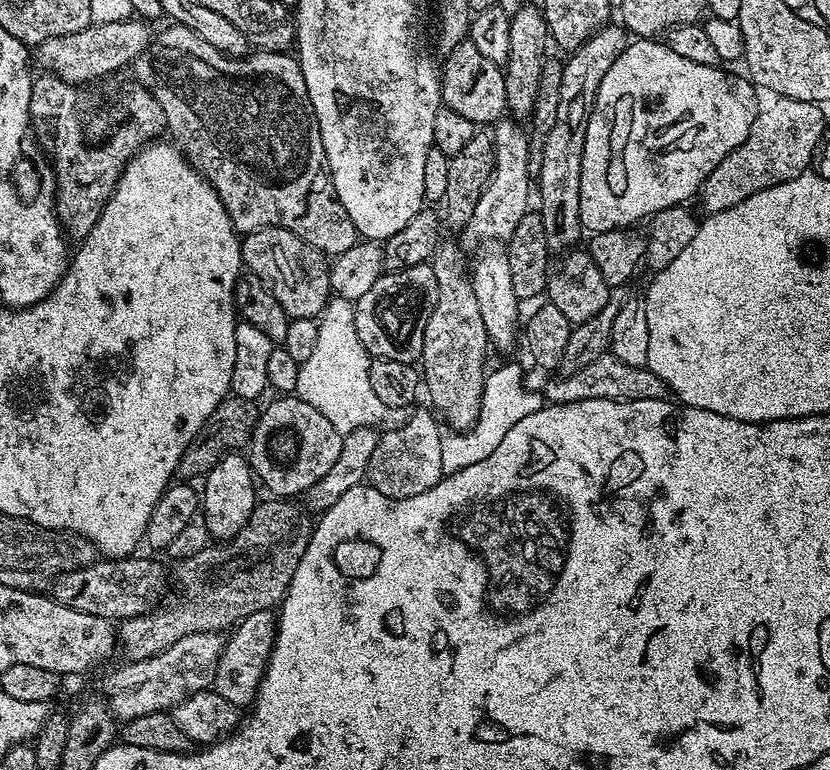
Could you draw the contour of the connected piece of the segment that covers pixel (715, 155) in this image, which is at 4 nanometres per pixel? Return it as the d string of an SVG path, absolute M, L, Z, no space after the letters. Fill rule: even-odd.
M636 38L629 43L628 48L606 70L606 78L598 86L596 101L592 107L592 112L588 116L586 126L586 138L582 146L582 176L580 178L580 227L585 233L595 234L614 230L615 228L631 229L641 220L647 221L649 218L659 214L667 208L681 207L688 199L695 197L699 193L700 187L706 182L710 170L730 154L742 142L746 142L746 134L750 134L750 126L754 126L754 118L758 111L756 95L758 89L747 75L735 76L732 72L723 72L722 67L717 65L699 65L697 62L690 62L687 58L682 58L674 50L668 48L664 42L657 42L652 38Z

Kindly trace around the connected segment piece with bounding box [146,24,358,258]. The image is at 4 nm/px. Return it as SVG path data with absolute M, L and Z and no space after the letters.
M172 24L165 32L157 31L148 46L148 80L146 87L158 98L162 110L168 119L168 128L173 132L175 143L182 146L184 156L194 165L204 178L214 186L218 198L222 198L222 206L230 214L230 222L236 227L237 233L257 232L259 228L285 228L290 230L302 242L314 246L329 258L335 258L350 250L358 242L358 233L354 222L350 222L350 214L346 214L346 206L338 202L338 194L332 185L332 175L328 173L328 159L322 146L322 134L318 130L318 122L314 110L310 106L310 94L306 92L306 78L302 78L300 61L288 52L253 51L247 56L227 56L222 50L216 50L210 42L194 34L194 30L186 30L186 26Z

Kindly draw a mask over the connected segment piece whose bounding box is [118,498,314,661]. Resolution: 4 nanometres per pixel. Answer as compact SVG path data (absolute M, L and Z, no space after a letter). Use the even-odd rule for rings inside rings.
M267 499L257 503L246 526L242 526L232 539L213 543L198 554L179 561L173 572L171 569L170 576L176 579L176 585L164 604L157 603L151 610L119 625L118 644L122 652L124 648L129 661L150 658L186 634L223 633L245 616L275 609L283 601L294 570L298 570L302 554L306 554L314 520L291 499Z

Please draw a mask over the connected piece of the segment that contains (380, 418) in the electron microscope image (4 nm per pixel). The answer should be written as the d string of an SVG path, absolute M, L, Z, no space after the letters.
M329 299L318 317L318 343L310 358L300 365L295 391L302 402L314 406L314 410L318 410L318 414L322 414L322 418L326 418L326 422L341 434L359 428L376 428L384 423L387 425L390 416L386 402L381 402L370 386L372 360L358 338L354 326L355 313L353 301Z

